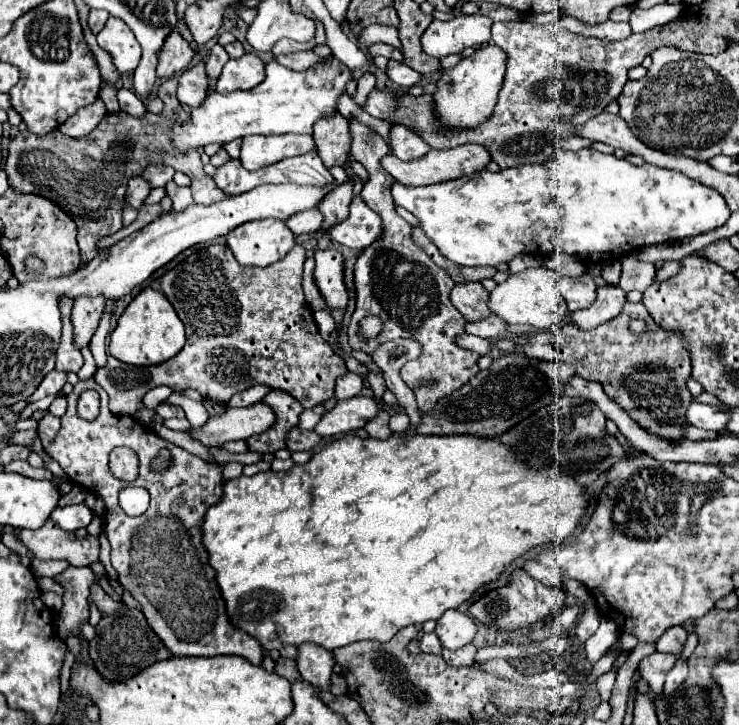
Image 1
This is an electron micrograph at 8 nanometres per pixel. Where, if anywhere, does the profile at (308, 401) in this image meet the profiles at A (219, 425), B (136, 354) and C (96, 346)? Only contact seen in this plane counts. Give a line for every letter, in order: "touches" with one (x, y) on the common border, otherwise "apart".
A: touches (271, 422)
B: touches (178, 318)
C: touches (105, 364)

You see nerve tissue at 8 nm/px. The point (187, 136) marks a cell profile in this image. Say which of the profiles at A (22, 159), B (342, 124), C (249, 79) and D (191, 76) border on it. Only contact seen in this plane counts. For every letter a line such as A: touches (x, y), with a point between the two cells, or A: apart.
A: touches (173, 138)
B: touches (321, 119)
C: touches (246, 89)
D: touches (201, 103)

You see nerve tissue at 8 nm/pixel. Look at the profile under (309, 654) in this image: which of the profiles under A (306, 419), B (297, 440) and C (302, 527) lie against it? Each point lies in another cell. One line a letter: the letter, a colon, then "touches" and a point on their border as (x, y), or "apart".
A: apart
B: apart
C: touches (317, 645)

